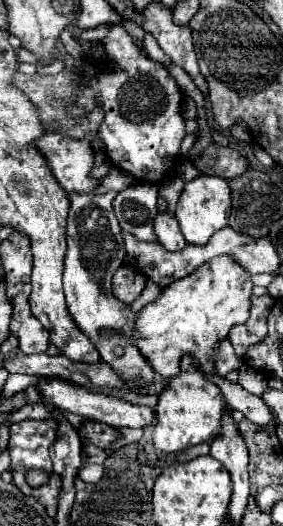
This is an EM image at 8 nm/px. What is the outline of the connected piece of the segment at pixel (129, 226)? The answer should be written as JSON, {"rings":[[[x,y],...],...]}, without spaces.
{"rings":[[[140,183],[116,195],[114,199],[114,215],[120,221],[122,231],[134,235],[138,241],[156,243],[158,237],[154,233],[156,219],[156,201],[158,201],[158,185]]]}

